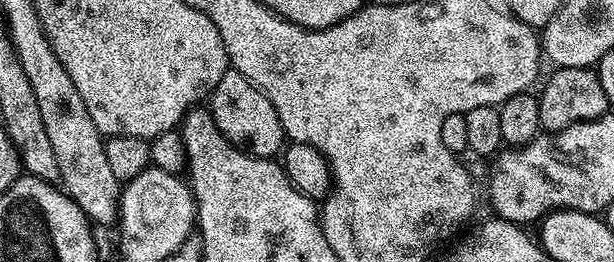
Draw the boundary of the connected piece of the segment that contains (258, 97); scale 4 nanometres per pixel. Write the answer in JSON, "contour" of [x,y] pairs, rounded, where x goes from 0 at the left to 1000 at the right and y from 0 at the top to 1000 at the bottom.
{"contour":[[[375,267],[362,282],[362,313],[349,328],[342,370],[342,424],[355,496],[362,496],[366,527],[410,595],[443,603],[464,561],[459,466],[453,466],[453,435],[440,374],[433,374],[433,359],[417,340],[391,275]]]}

